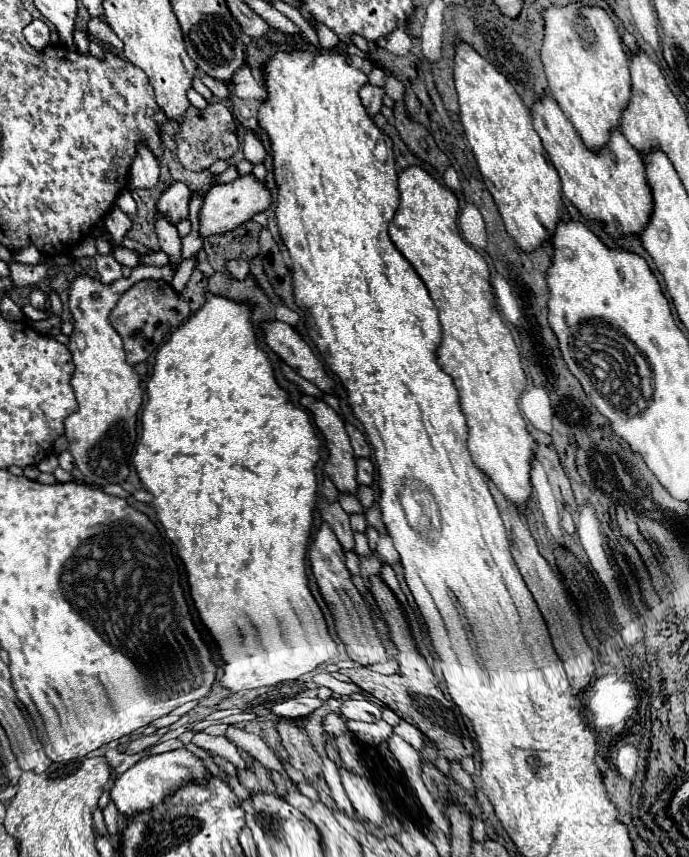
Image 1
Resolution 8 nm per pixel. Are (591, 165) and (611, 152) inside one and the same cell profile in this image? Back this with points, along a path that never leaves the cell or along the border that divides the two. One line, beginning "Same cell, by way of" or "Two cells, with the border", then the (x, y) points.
Same cell, by way of (601, 161)

